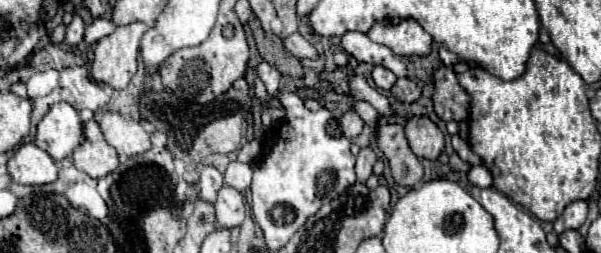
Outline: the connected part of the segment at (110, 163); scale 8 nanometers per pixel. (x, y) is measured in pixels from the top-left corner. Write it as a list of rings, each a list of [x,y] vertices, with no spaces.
[[[88,120],[84,126],[86,126],[86,140],[74,150],[72,156],[74,166],[86,172],[90,178],[104,178],[118,168],[118,154],[104,140],[96,120]]]

